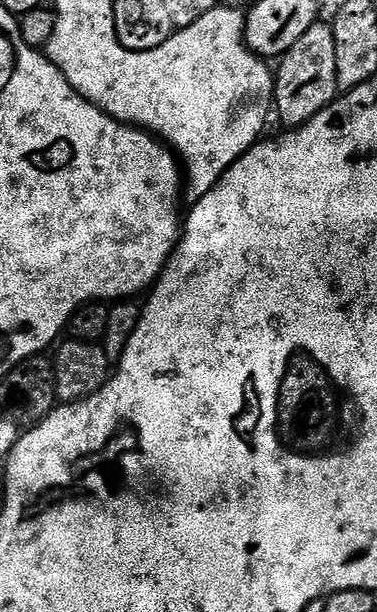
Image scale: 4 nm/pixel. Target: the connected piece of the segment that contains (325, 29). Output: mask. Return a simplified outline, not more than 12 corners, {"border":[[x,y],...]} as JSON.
{"border":[[307,28],[275,70],[282,127],[338,98],[335,32]]}

